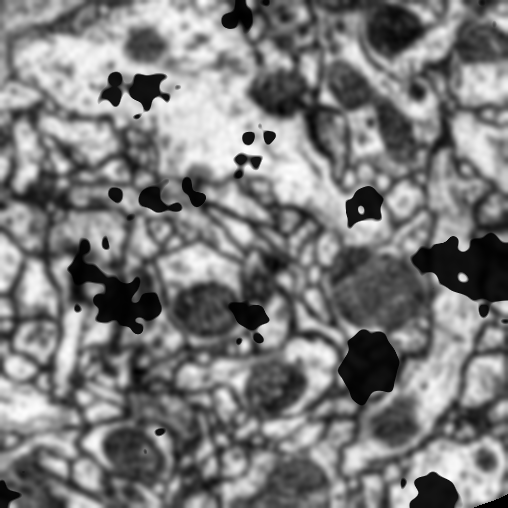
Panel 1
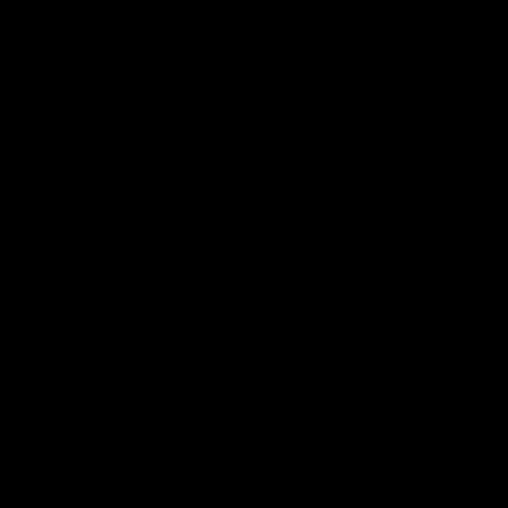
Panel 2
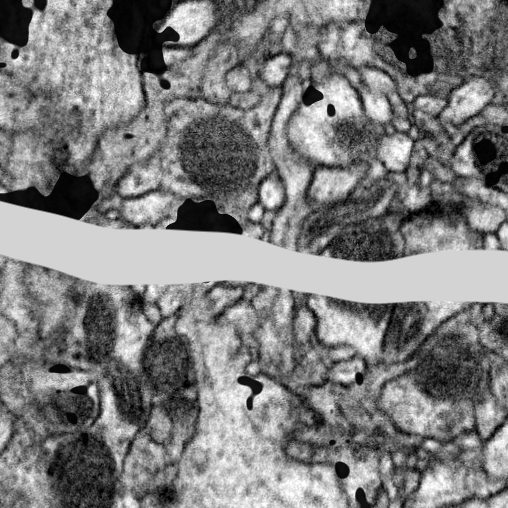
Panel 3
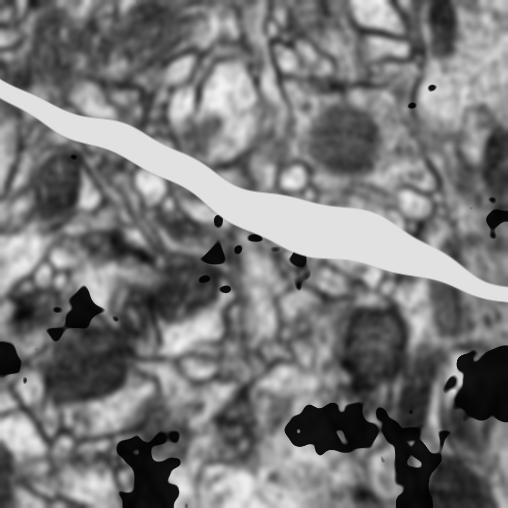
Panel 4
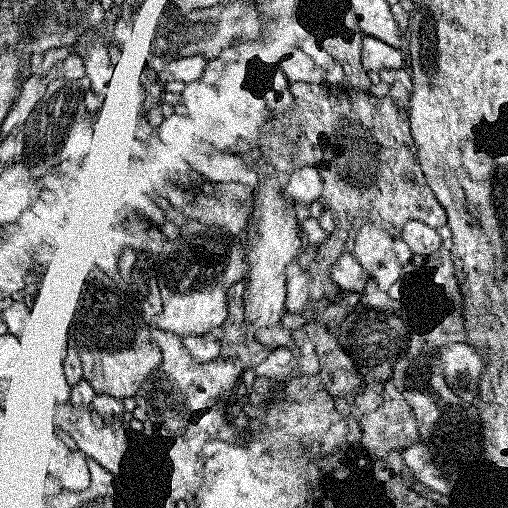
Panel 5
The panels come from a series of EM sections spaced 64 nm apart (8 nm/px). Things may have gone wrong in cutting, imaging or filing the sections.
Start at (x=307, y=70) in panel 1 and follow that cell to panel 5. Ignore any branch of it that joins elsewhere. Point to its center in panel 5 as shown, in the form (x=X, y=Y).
(x=368, y=401)

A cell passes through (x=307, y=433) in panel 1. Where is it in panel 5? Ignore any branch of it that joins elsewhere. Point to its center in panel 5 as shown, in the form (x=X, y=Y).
(x=188, y=71)

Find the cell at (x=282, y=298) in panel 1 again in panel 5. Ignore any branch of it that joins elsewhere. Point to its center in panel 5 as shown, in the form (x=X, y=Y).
(x=215, y=166)

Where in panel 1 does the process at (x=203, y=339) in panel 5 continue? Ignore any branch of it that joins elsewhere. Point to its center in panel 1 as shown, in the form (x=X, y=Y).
(x=159, y=230)

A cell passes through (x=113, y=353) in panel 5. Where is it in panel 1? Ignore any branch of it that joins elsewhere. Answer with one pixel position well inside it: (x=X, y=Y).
(x=97, y=236)

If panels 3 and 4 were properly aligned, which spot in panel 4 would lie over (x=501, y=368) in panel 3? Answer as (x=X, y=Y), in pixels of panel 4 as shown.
(x=37, y=365)

